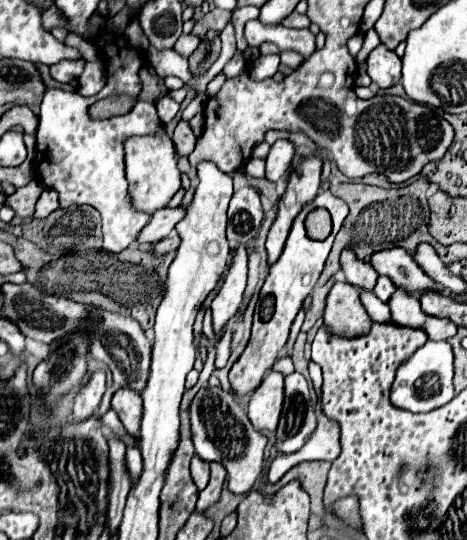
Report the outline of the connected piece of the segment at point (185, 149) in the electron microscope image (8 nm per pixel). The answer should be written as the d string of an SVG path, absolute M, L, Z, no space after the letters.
M178 122L174 134L172 134L172 142L176 148L176 156L188 156L194 150L196 144L196 136L192 134L188 122Z

